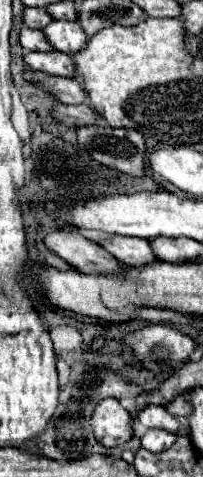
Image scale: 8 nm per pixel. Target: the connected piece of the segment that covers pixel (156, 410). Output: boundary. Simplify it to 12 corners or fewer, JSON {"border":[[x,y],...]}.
{"border":[[148,406],[135,418],[134,435],[152,428],[178,434],[166,408]]}

